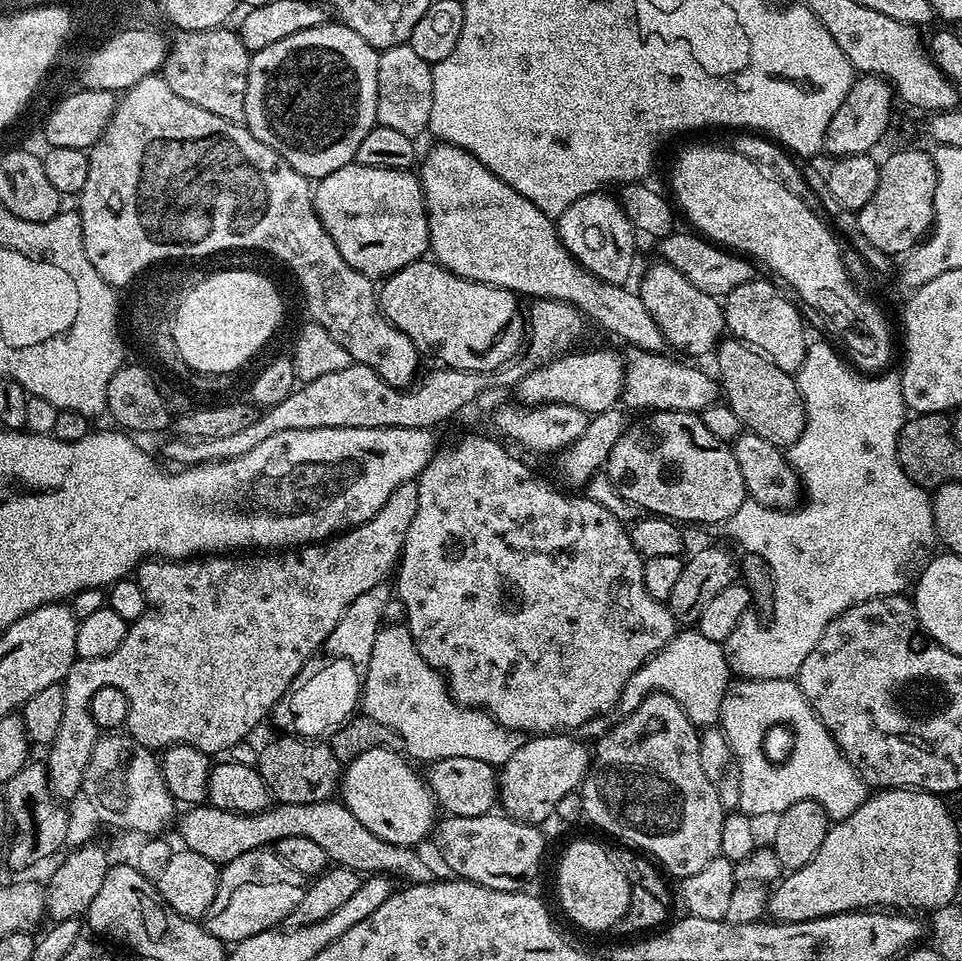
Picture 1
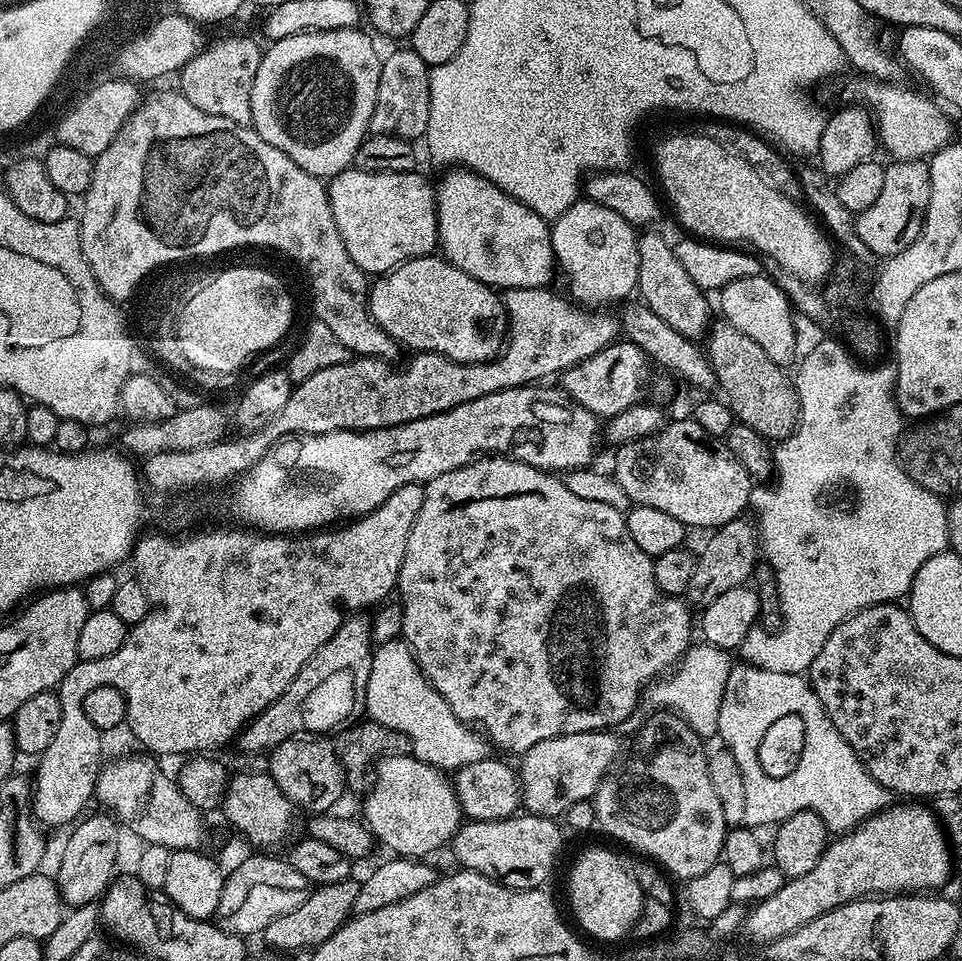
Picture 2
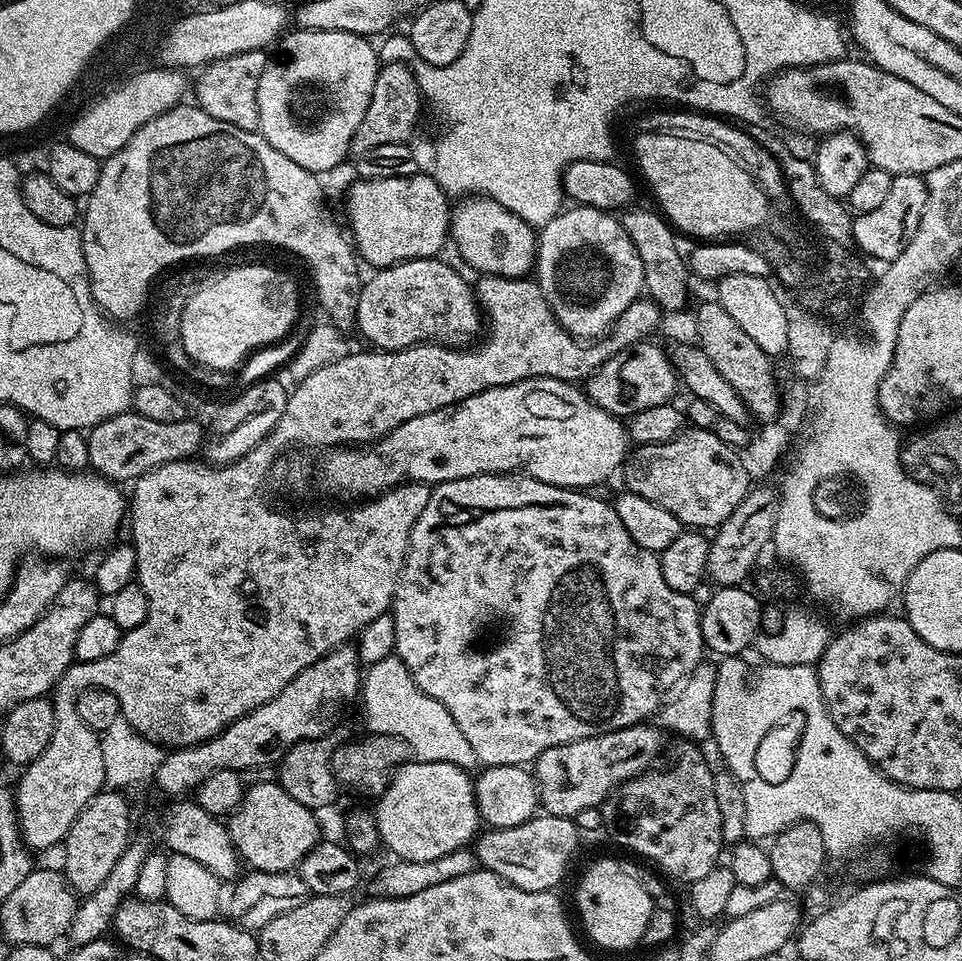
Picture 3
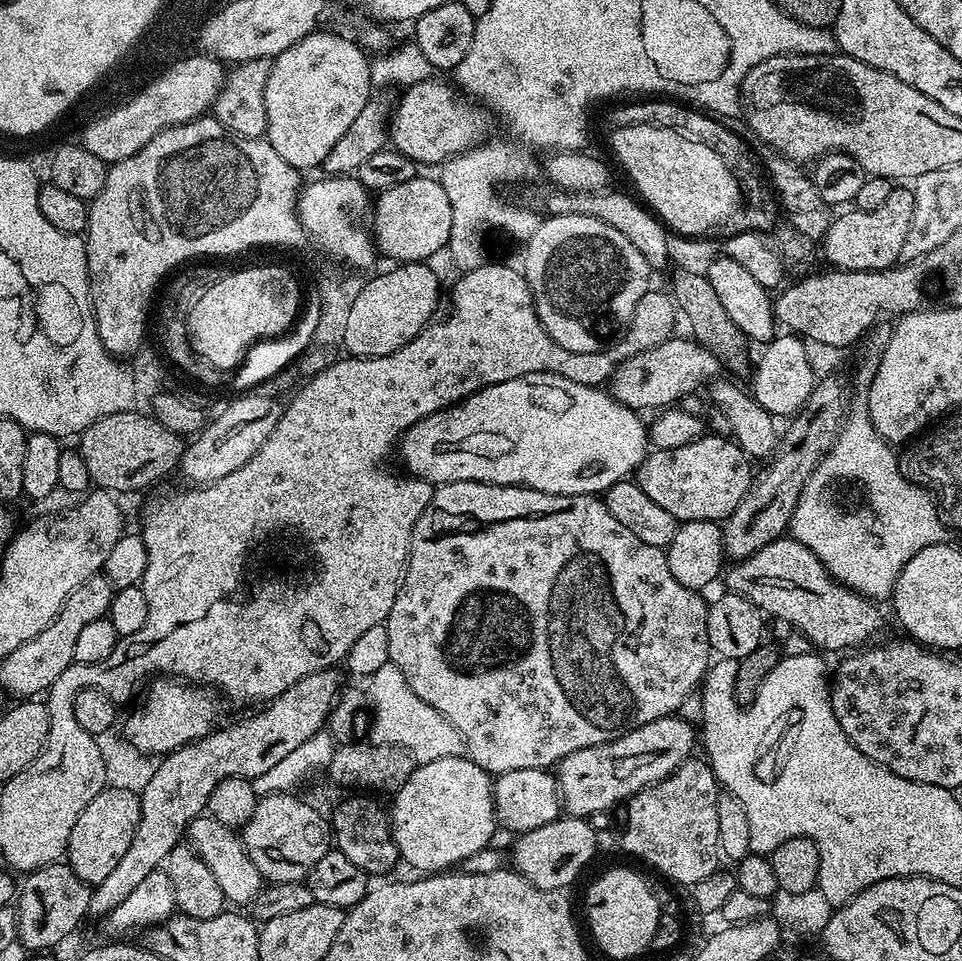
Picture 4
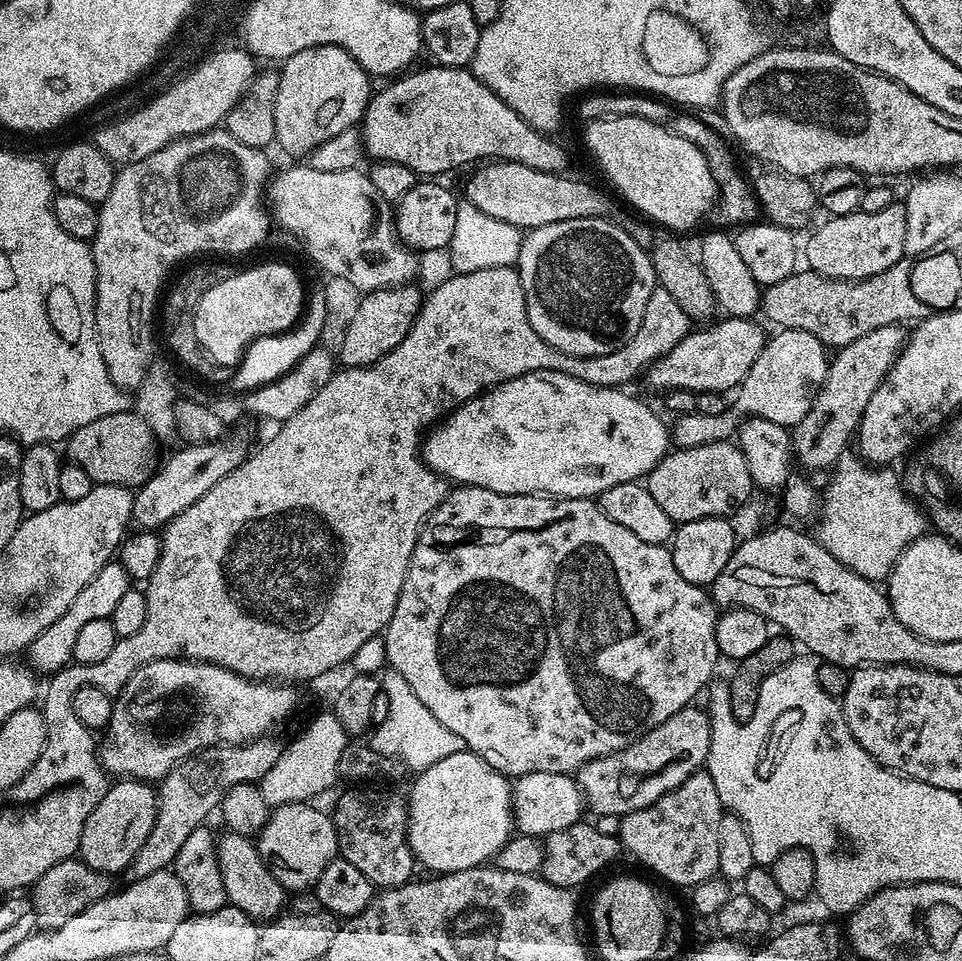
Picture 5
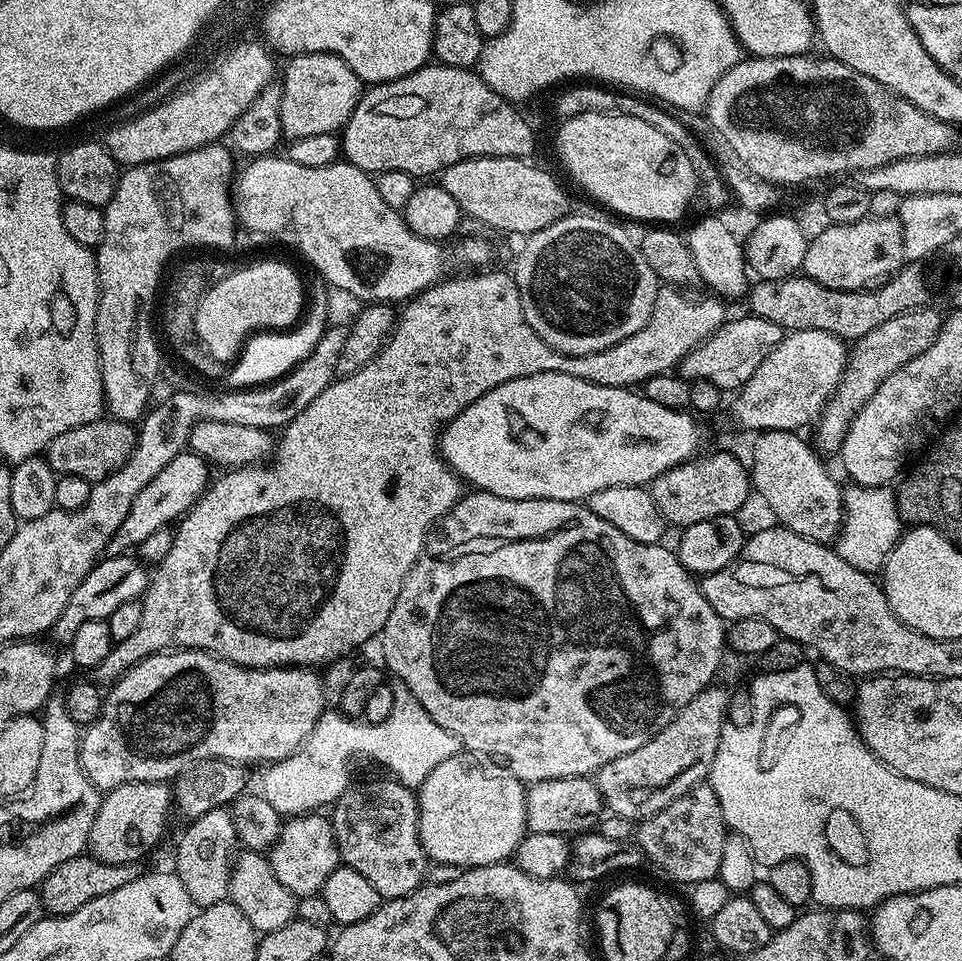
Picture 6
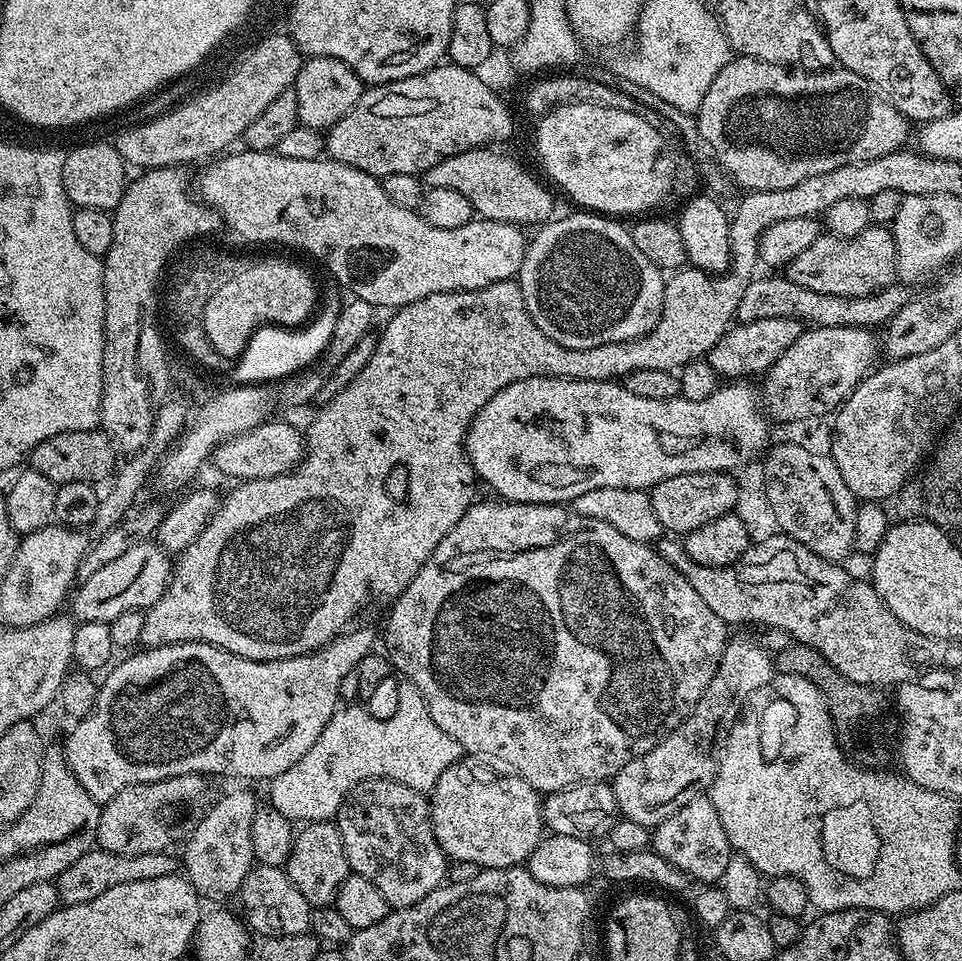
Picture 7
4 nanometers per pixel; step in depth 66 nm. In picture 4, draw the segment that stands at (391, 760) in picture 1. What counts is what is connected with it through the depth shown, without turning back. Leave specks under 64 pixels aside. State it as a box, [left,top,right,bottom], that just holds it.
[390,755,498,874]

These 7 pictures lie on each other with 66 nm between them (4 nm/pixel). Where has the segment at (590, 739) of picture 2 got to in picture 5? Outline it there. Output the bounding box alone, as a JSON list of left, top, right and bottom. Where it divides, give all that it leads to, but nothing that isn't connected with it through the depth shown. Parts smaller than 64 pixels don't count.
[578,706,712,818]

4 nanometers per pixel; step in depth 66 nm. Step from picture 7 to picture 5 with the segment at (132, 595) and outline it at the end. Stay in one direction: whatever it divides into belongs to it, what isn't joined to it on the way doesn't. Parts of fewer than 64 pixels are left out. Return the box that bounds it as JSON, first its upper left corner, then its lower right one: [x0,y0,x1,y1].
[26,562,130,674]

